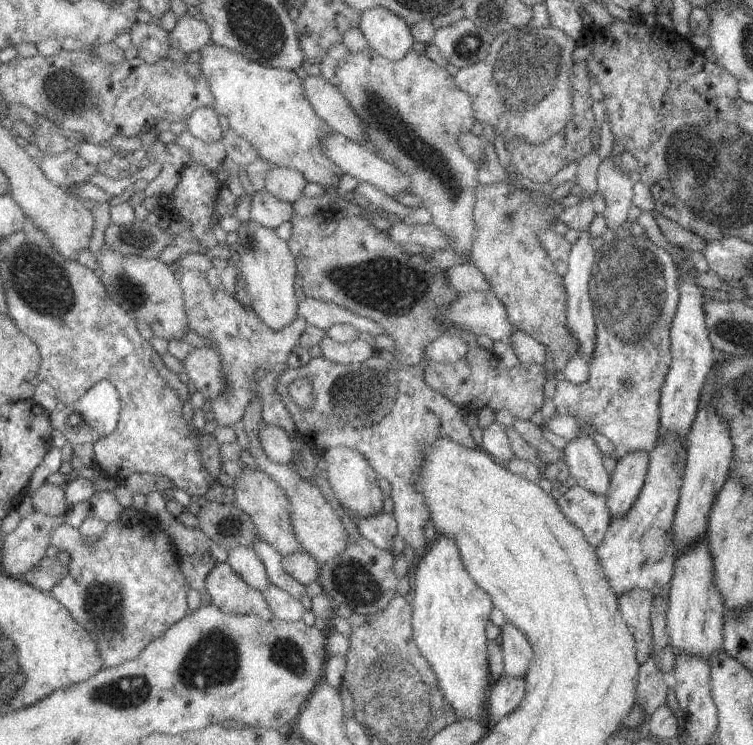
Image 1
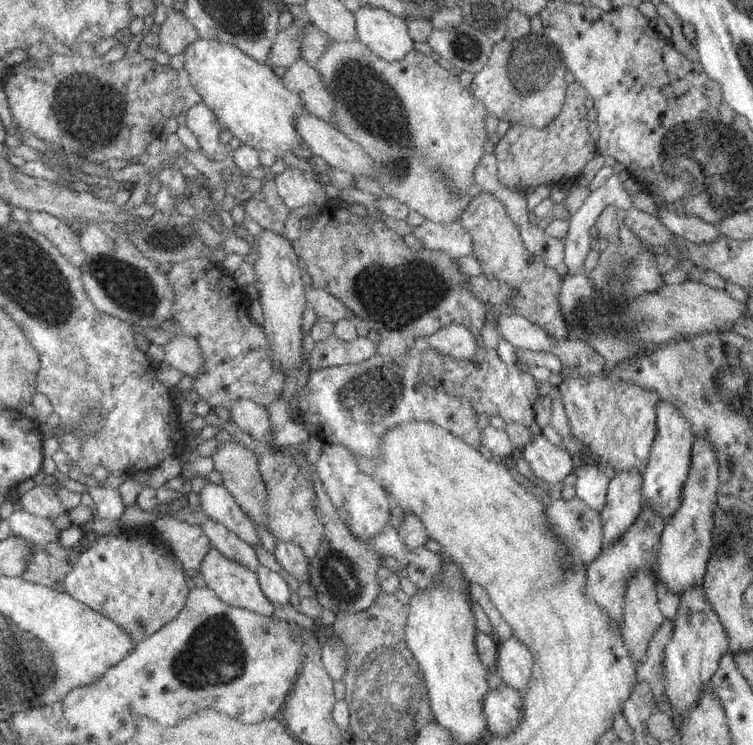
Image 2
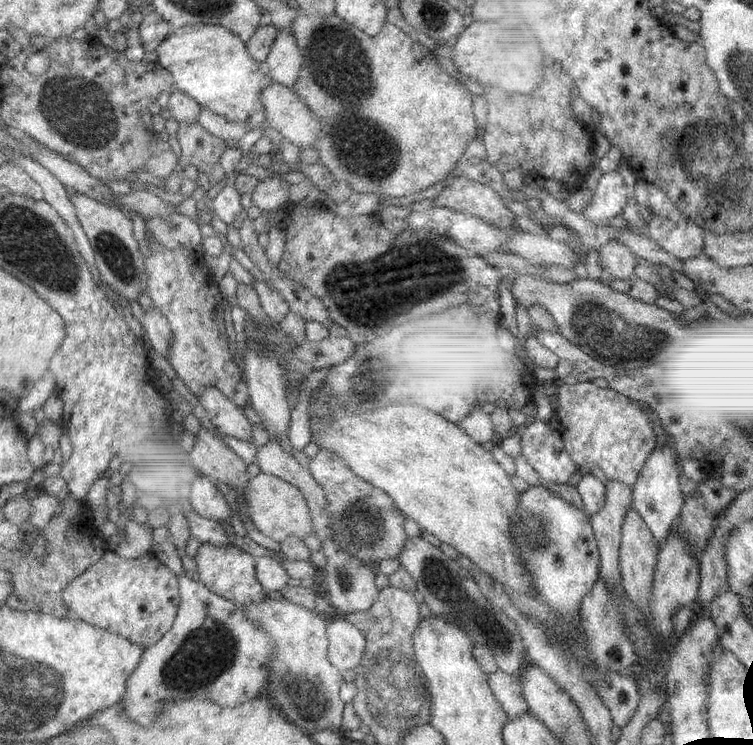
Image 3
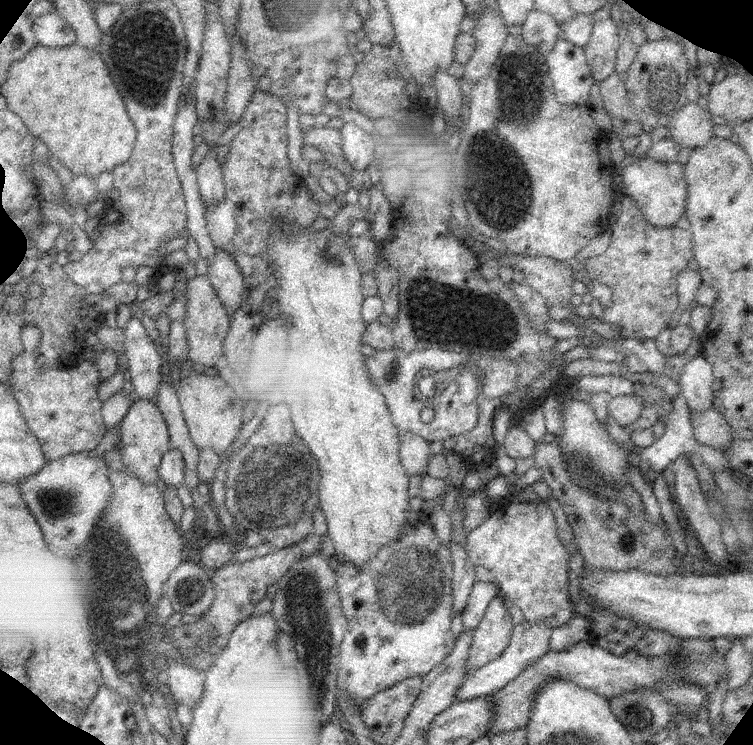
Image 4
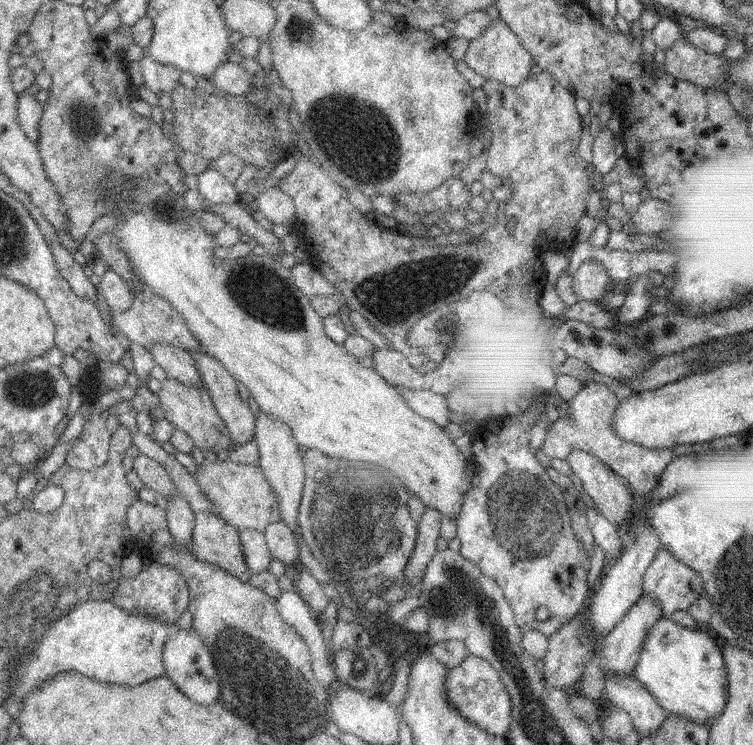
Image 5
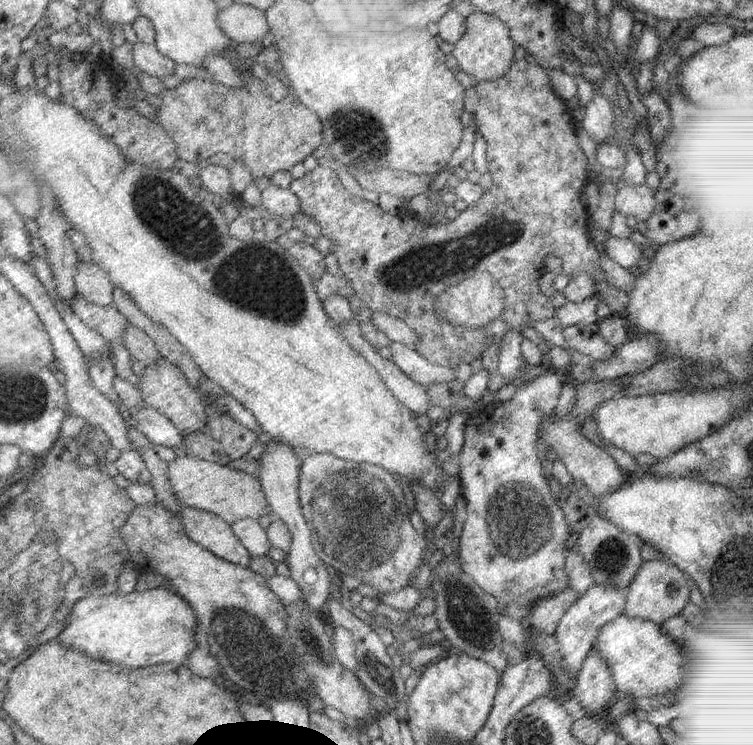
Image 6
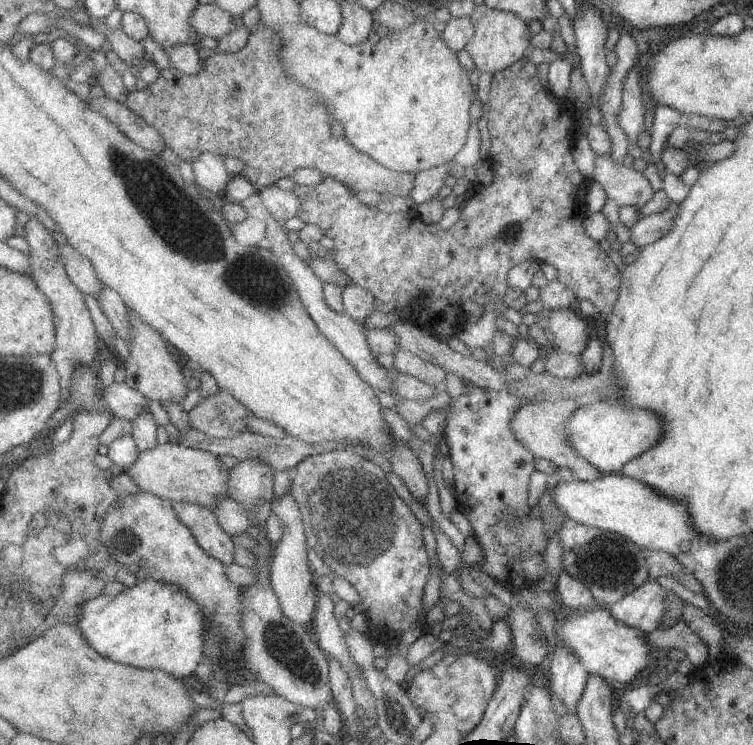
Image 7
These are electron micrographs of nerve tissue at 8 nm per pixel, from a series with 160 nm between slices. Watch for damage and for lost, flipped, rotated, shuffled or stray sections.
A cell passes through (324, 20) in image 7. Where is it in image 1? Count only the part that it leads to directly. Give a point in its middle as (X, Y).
(387, 34)

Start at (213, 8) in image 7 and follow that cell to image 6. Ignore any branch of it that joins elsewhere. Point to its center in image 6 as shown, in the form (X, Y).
(244, 24)

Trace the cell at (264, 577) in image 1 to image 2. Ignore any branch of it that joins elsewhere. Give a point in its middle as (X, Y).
(226, 542)

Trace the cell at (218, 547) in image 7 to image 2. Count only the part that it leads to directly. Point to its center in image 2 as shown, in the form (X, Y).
(235, 585)

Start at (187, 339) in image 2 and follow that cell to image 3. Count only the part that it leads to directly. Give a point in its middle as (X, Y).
(160, 333)

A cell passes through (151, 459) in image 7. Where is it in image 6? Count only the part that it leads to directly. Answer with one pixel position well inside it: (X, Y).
(231, 494)

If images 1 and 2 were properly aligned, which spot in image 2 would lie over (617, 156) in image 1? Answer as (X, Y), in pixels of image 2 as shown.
(615, 156)

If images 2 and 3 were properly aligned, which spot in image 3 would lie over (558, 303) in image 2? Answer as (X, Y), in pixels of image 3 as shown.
(569, 312)

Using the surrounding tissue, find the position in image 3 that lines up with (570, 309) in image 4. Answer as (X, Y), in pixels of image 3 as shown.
(494, 201)

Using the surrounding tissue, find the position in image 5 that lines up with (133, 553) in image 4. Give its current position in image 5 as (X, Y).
(282, 663)

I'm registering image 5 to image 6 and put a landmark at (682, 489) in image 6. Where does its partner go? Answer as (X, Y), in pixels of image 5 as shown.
(676, 491)

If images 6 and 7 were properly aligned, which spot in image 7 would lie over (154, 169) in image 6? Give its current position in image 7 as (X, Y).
(153, 168)

